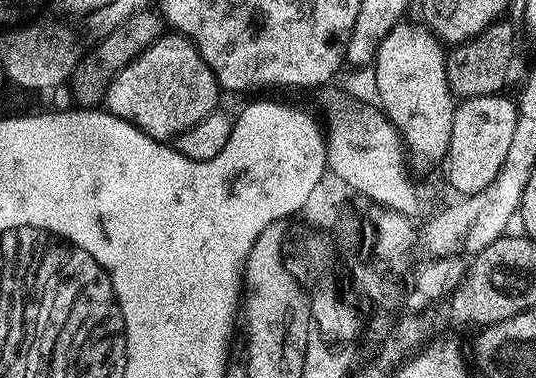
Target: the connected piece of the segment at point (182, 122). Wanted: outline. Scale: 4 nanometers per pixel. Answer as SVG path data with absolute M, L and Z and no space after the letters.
M164 33L113 77L105 107L112 115L129 121L149 137L171 141L205 117L216 114L219 95L220 85L203 52L185 35Z

